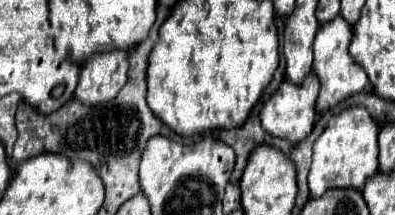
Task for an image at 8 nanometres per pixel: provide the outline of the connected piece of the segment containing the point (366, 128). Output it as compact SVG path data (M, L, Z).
M347 107L329 119L325 131L313 145L313 163L309 171L311 197L321 197L327 189L357 189L361 191L365 179L377 173L377 145L379 125L371 119L365 107Z

